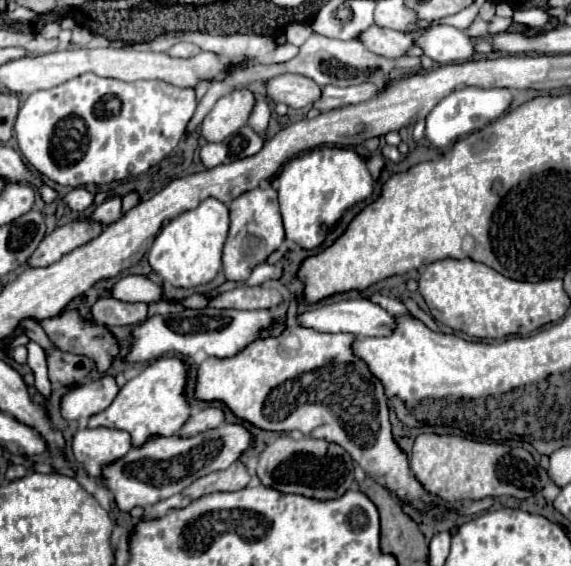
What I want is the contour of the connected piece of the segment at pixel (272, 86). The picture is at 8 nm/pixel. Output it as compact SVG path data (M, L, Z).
M279 75L267 83L267 93L275 103L301 109L315 103L321 97L323 87L309 77L301 75Z

